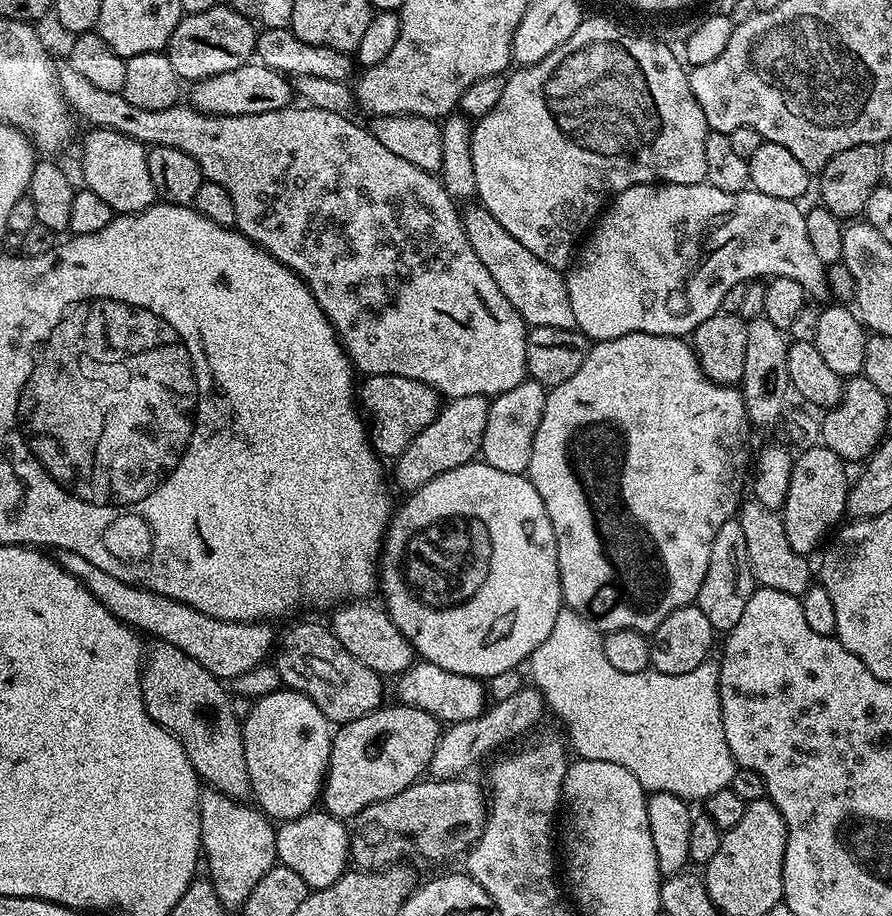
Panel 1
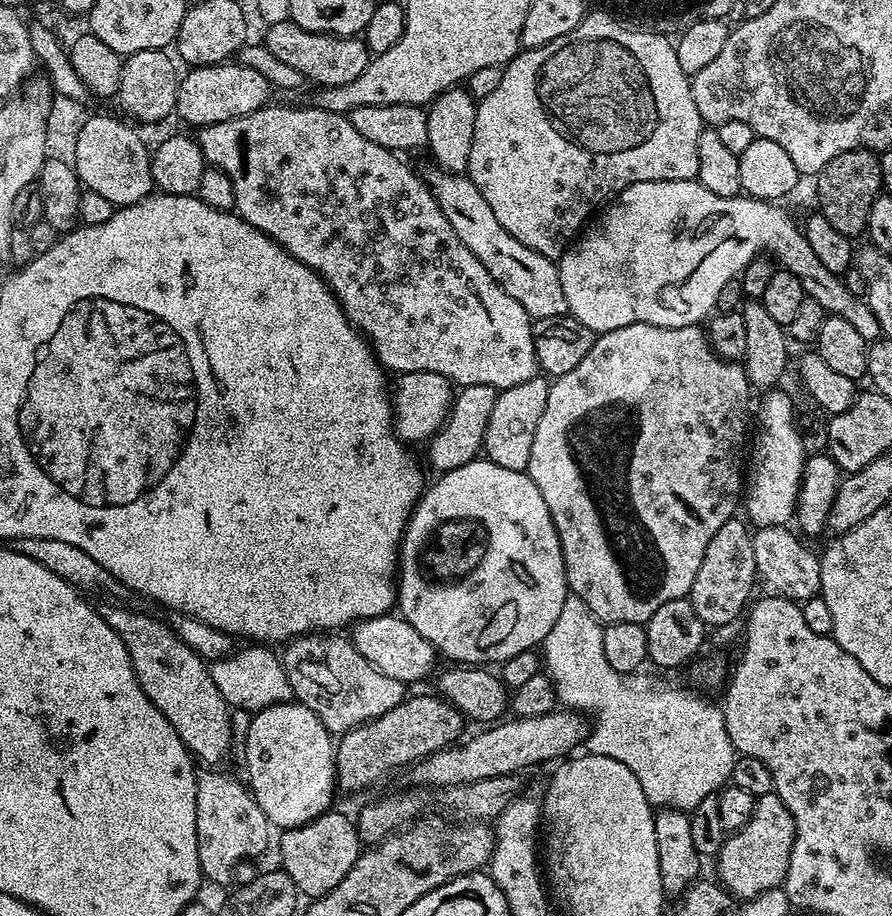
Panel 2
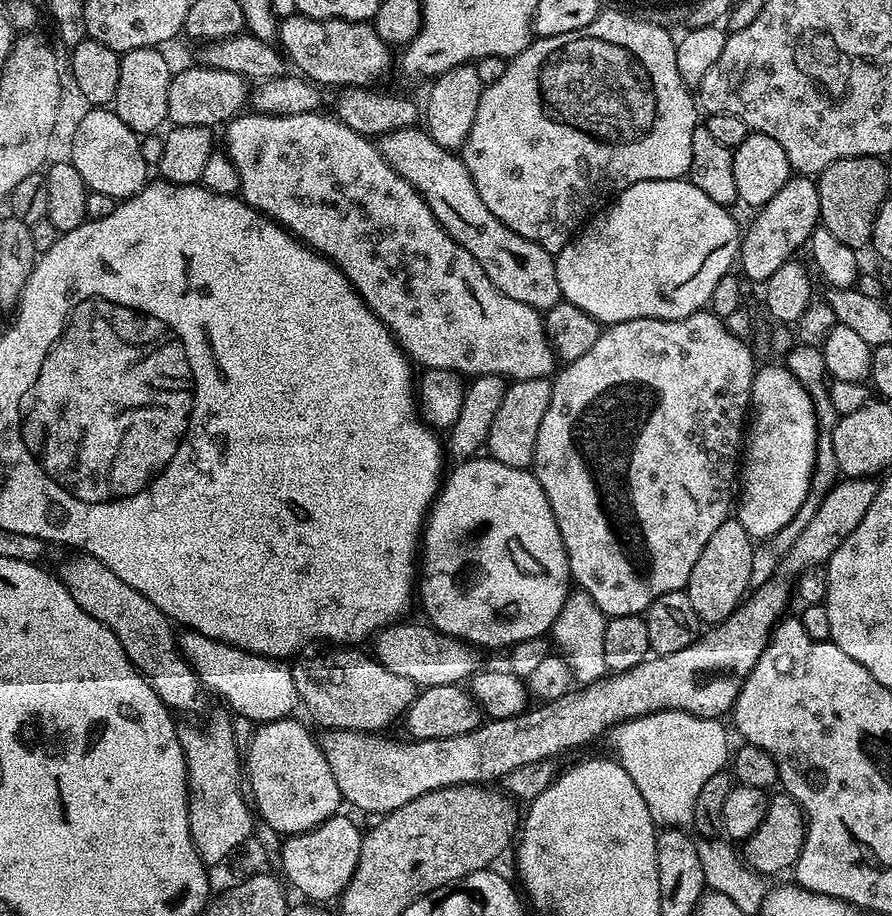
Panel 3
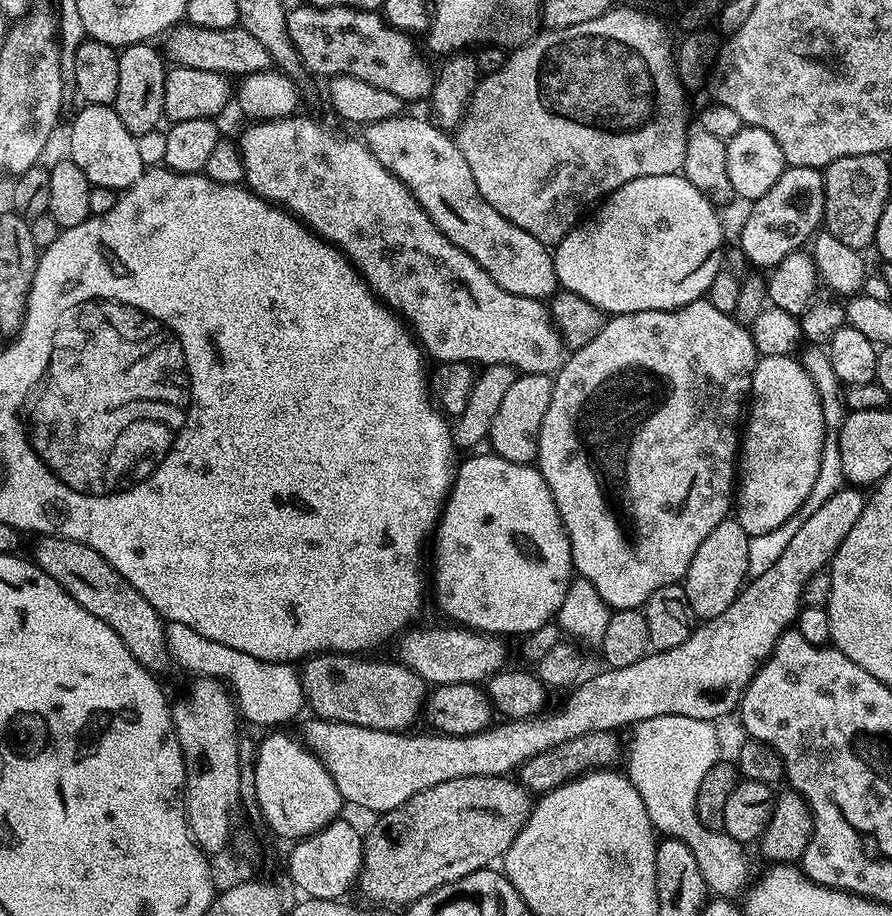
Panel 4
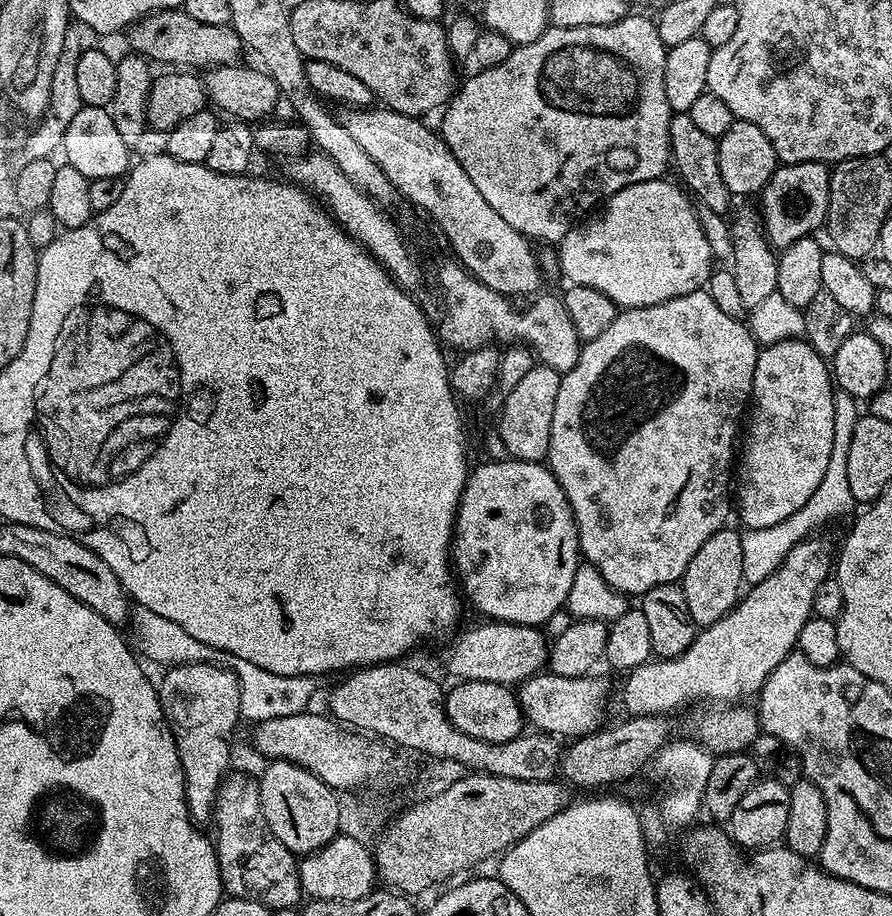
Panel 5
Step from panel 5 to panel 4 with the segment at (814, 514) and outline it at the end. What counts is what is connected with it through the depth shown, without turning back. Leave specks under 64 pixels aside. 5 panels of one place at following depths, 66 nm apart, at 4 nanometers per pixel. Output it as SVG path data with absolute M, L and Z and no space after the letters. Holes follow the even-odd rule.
M808 344L805 349L804 353L799 353L798 359L807 368L812 379L815 380L817 388L820 389L820 401L824 406L824 424L828 427L828 432L824 435L820 473L818 478L814 478L814 490L810 490L804 505L790 519L766 534L758 534L749 539L748 570L752 576L762 574L762 570L770 570L770 566L774 566L774 562L778 562L778 554L782 554L782 550L786 550L790 538L794 538L794 534L798 534L798 530L807 516L814 514L814 510L818 510L818 506L822 506L822 502L826 502L826 498L834 498L838 489L845 487L846 484L842 470L842 450L840 449L840 431L846 415L845 393L842 391L840 379L834 374L834 366L828 357L827 347Z

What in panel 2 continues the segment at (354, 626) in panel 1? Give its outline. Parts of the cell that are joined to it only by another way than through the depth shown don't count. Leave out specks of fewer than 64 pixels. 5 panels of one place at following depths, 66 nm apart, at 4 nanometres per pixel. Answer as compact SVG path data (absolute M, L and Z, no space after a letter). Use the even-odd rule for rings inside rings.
M399 614L359 621L351 629L350 639L358 654L362 654L362 658L366 658L374 670L382 670L382 674L389 678L398 678L398 682L405 686L412 686L415 680L426 679L438 661L436 647L426 642L426 638L422 638L422 634L418 634L418 630L414 630L414 626L410 626L410 622L406 622Z

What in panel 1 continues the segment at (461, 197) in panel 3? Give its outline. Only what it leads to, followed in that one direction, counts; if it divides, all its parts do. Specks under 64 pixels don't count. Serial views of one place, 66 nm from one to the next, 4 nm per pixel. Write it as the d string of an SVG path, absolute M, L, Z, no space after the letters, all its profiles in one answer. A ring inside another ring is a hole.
M483 206L463 209L462 219L464 233L482 266L490 270L490 278L498 282L498 290L506 294L510 306L518 310L524 323L537 328L538 326L558 326L559 328L576 328L574 310L570 306L568 281L562 275L561 269L546 266L542 258L534 258L522 242L518 242Z

